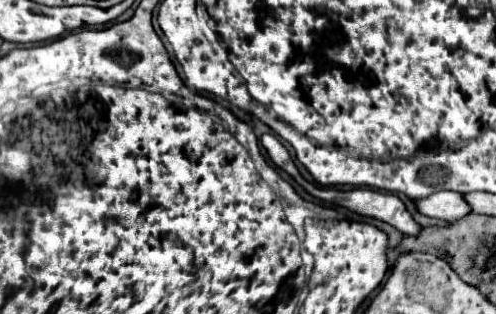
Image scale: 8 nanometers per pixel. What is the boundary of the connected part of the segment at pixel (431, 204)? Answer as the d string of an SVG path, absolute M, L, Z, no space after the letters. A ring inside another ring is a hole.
M454 191L432 193L430 197L416 201L416 207L420 213L434 217L434 219L442 219L446 223L454 223L454 221L466 217L468 213L472 213L464 195L458 195Z

